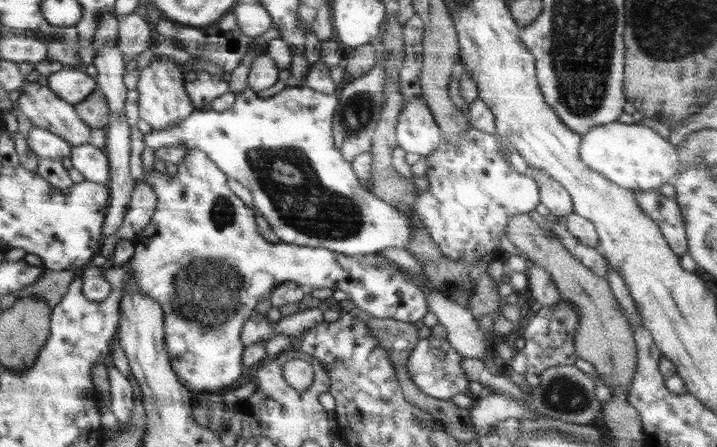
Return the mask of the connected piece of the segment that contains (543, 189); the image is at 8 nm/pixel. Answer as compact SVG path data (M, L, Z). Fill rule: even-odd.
M536 167L528 169L527 174L538 184L539 200L550 210L551 217L566 216L574 212L570 194L557 180Z

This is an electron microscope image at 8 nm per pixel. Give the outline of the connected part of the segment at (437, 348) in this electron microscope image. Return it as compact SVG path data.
M430 336L420 339L420 342L414 346L412 354L408 356L406 367L408 367L410 378L420 391L434 398L451 401L456 394L470 394L470 379L466 377L462 368L464 358L464 355L452 348L447 338Z

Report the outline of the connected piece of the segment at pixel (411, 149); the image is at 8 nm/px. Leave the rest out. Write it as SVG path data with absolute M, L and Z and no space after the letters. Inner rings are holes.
M423 97L403 103L396 123L396 138L398 147L406 153L415 153L425 158L435 152L441 139L440 127Z

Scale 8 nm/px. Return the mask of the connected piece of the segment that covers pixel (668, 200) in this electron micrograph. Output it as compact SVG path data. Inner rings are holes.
M654 189L634 191L634 198L640 210L658 224L674 254L682 257L687 252L688 239L686 239L686 229L682 223L682 209L678 201Z

